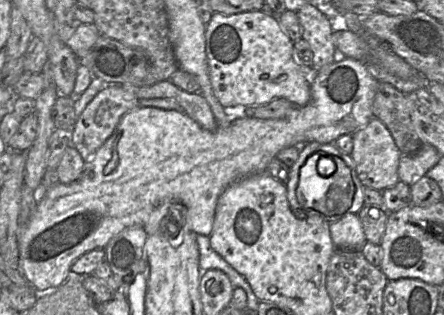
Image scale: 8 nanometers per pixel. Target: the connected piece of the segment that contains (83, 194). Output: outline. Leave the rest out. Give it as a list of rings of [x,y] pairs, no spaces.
[[[343,58],[340,61],[322,67],[310,86],[310,101],[302,107],[294,109],[287,117],[282,119],[256,119],[243,116],[234,119],[227,127],[218,127],[215,131],[209,131],[202,128],[196,121],[189,117],[183,110],[167,110],[156,107],[137,106],[125,113],[117,124],[112,135],[99,147],[94,156],[85,162],[81,177],[70,184],[57,182],[48,189],[45,196],[37,203],[36,213],[26,227],[20,228],[17,237],[19,249],[19,266],[23,269],[25,279],[36,290],[36,297],[42,297],[51,294],[57,290],[71,275],[70,269],[75,260],[83,254],[94,250],[104,249],[112,237],[122,230],[132,226],[144,226],[149,221],[153,211],[166,203],[182,203],[187,210],[186,224],[198,235],[210,236],[214,226],[216,207],[221,194],[233,183],[255,173],[267,171],[271,160],[277,157],[277,154],[287,147],[301,147],[306,143],[316,141],[321,144],[333,143],[337,138],[343,135],[352,135],[358,129],[366,126],[374,117],[372,111],[373,100],[378,88],[378,83],[367,68],[365,62]]]

